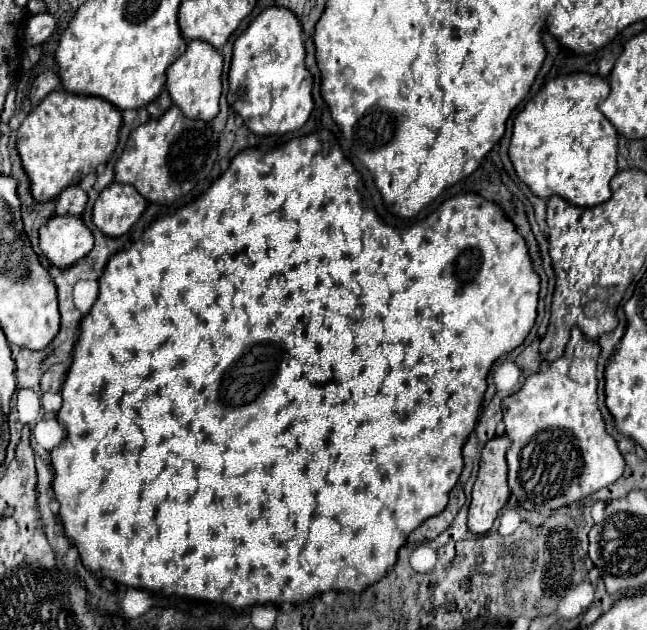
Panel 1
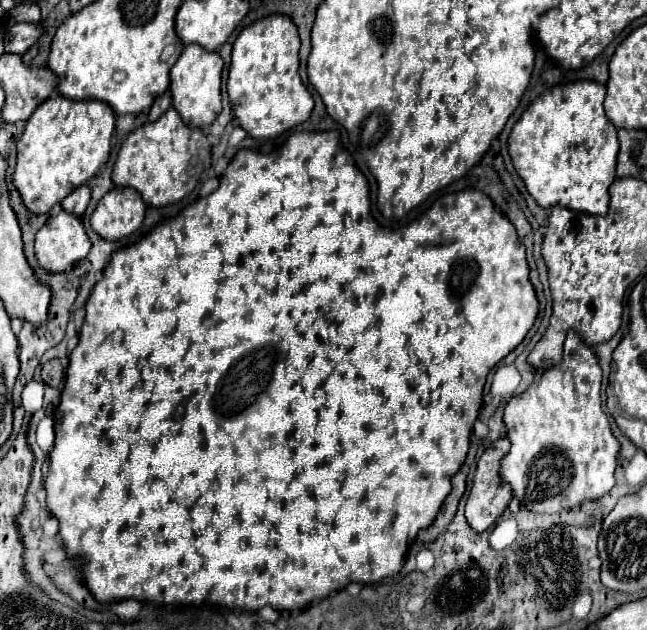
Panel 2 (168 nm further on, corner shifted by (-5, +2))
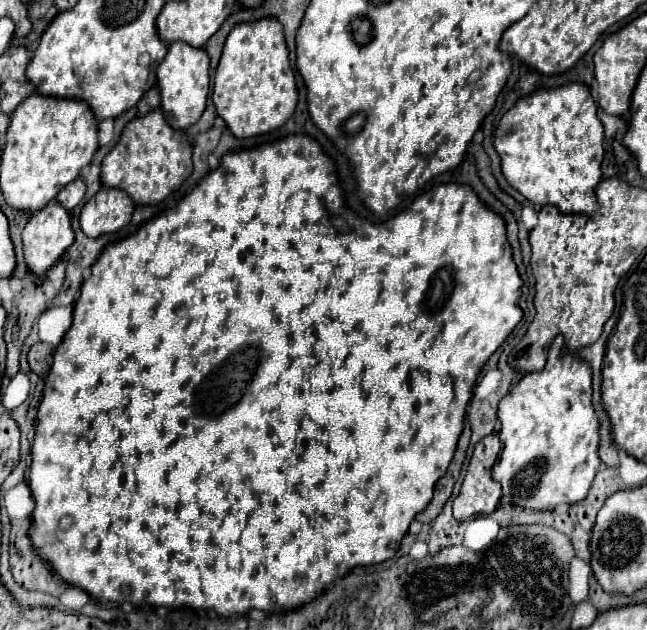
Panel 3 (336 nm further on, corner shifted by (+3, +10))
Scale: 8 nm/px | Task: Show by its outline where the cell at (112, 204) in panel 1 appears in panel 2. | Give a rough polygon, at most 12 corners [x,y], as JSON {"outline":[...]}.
{"outline":[[114,188],[90,224],[104,240],[140,228],[146,204],[136,190]]}

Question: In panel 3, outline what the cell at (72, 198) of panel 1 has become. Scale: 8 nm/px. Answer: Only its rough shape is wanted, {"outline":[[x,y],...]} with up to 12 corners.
{"outline":[[82,178],[70,182],[58,202],[72,210],[84,198],[86,184]]}

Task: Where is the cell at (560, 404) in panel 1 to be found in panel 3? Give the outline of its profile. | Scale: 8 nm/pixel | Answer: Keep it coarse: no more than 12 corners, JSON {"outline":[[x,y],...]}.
{"outline":[[556,336],[498,402],[492,478],[520,508],[586,498],[592,368]]}

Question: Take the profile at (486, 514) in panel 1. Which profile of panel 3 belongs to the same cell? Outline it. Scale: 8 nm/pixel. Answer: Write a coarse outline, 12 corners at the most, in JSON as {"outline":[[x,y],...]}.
{"outline":[[498,434],[472,452],[462,488],[452,504],[456,520],[492,514],[500,486],[492,466]]}

